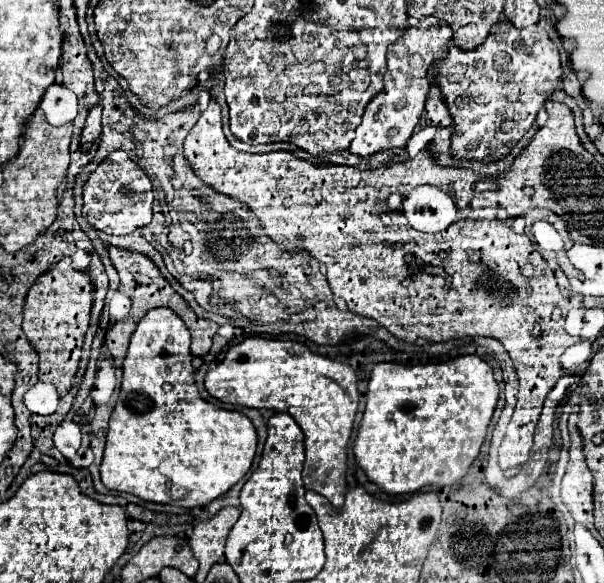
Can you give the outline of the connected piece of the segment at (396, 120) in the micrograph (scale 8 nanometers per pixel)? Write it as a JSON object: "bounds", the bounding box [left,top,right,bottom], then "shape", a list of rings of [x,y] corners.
{"bounds":[349,18,451,156],"shape":[[[425,18],[425,20],[415,20],[411,22],[405,30],[403,36],[389,46],[387,52],[387,72],[383,76],[385,88],[381,94],[377,94],[365,114],[363,122],[355,130],[355,140],[351,142],[349,152],[357,156],[373,156],[375,152],[381,150],[391,150],[391,148],[403,148],[405,142],[411,138],[413,128],[417,126],[427,92],[431,88],[431,78],[427,76],[427,70],[433,60],[439,56],[447,56],[447,44],[451,40],[451,28],[445,20],[439,18]]]}

